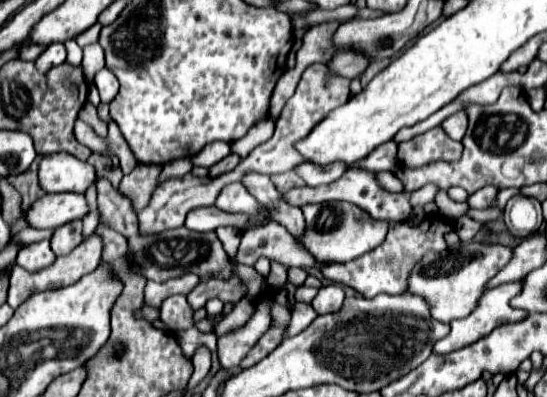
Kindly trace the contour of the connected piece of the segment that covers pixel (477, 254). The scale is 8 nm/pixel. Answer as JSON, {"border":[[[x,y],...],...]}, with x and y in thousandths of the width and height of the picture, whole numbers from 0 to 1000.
{"border":[[[870,605],[856,615],[841,610],[834,620],[834,635],[830,630],[823,635],[815,630],[804,640],[786,635],[782,645],[775,645],[771,660],[757,670],[746,710],[746,736],[775,746],[797,806],[823,811],[830,801],[848,801],[863,786],[863,776],[870,776],[878,746],[888,736],[892,710],[899,705],[899,695],[907,695],[907,685],[914,685],[914,675],[921,675],[921,665],[929,665],[936,635],[940,630],[932,620],[918,620],[910,610],[870,610]]]}

